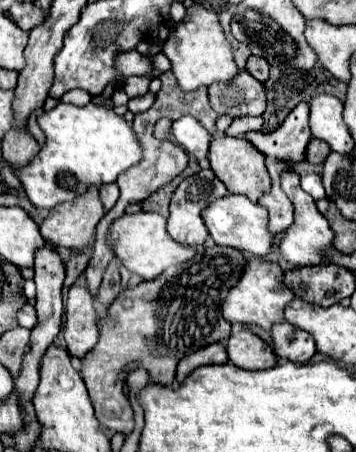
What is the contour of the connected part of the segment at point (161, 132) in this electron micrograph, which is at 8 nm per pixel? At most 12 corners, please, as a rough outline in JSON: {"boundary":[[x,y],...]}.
{"boundary":[[160,119],[154,127],[154,136],[160,140],[174,138],[172,121]]}

